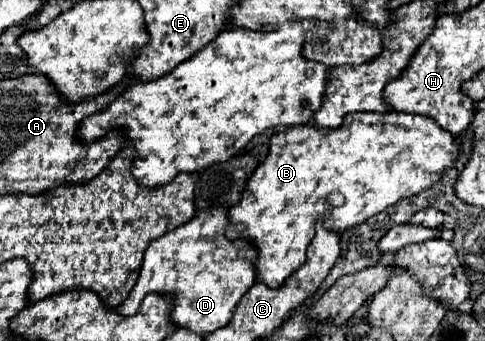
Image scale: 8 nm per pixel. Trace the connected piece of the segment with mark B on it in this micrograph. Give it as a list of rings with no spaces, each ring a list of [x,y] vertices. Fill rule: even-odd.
[[[352,112],[346,114],[340,128],[328,130],[316,126],[286,128],[284,132],[278,132],[270,138],[270,152],[266,160],[250,176],[242,200],[230,208],[230,228],[226,230],[226,236],[244,236],[256,244],[256,280],[262,280],[264,284],[276,288],[304,264],[306,248],[314,238],[314,228],[318,222],[322,222],[328,230],[344,232],[346,228],[352,228],[366,218],[382,212],[386,206],[430,188],[454,166],[458,156],[460,144],[456,136],[440,128],[428,116],[408,112]],[[330,192],[340,192],[346,198],[344,204],[330,206]]]

